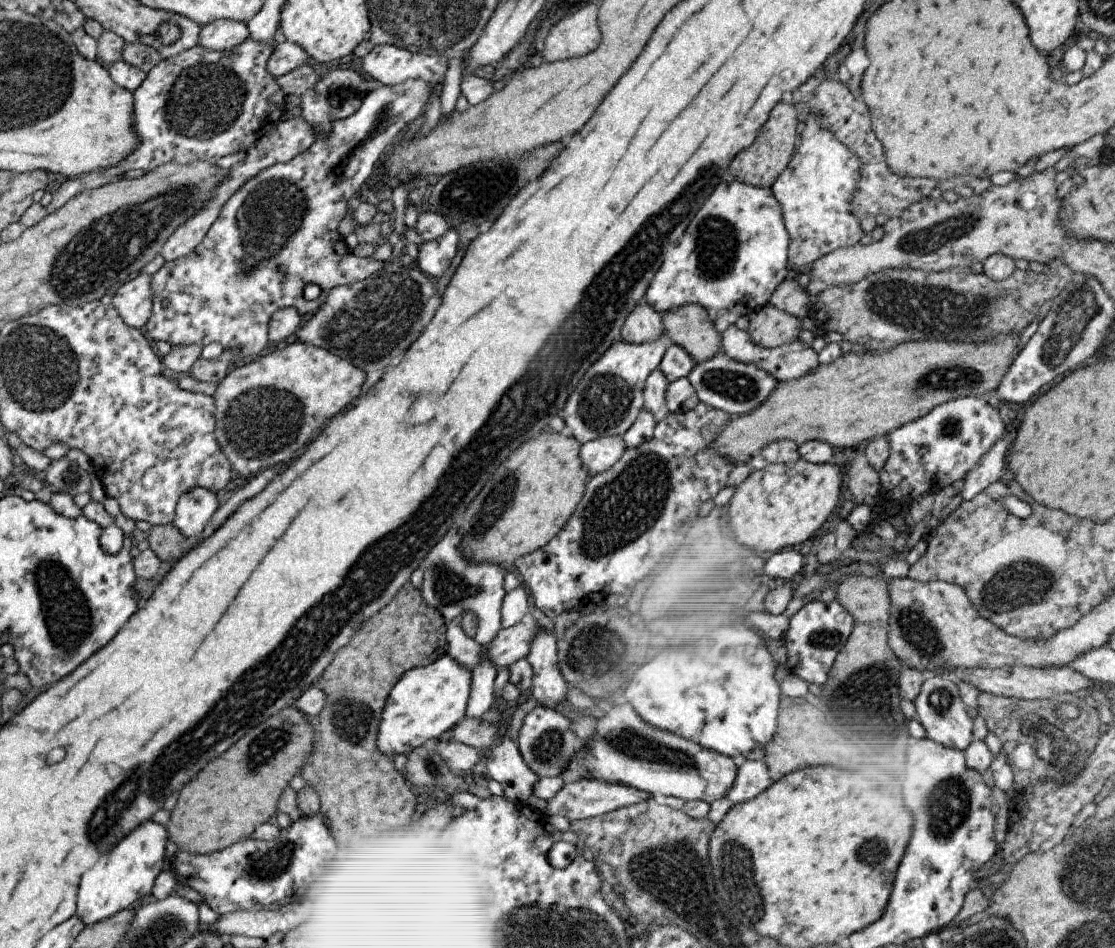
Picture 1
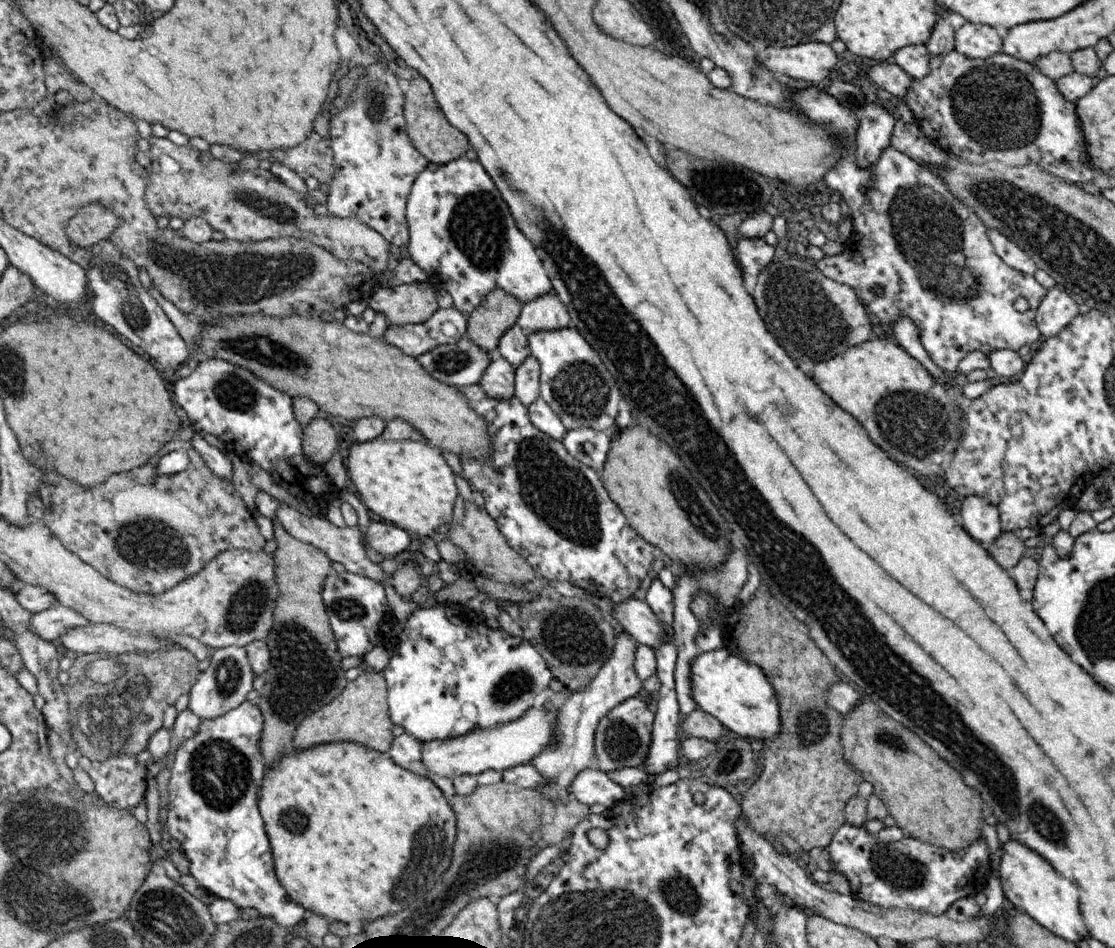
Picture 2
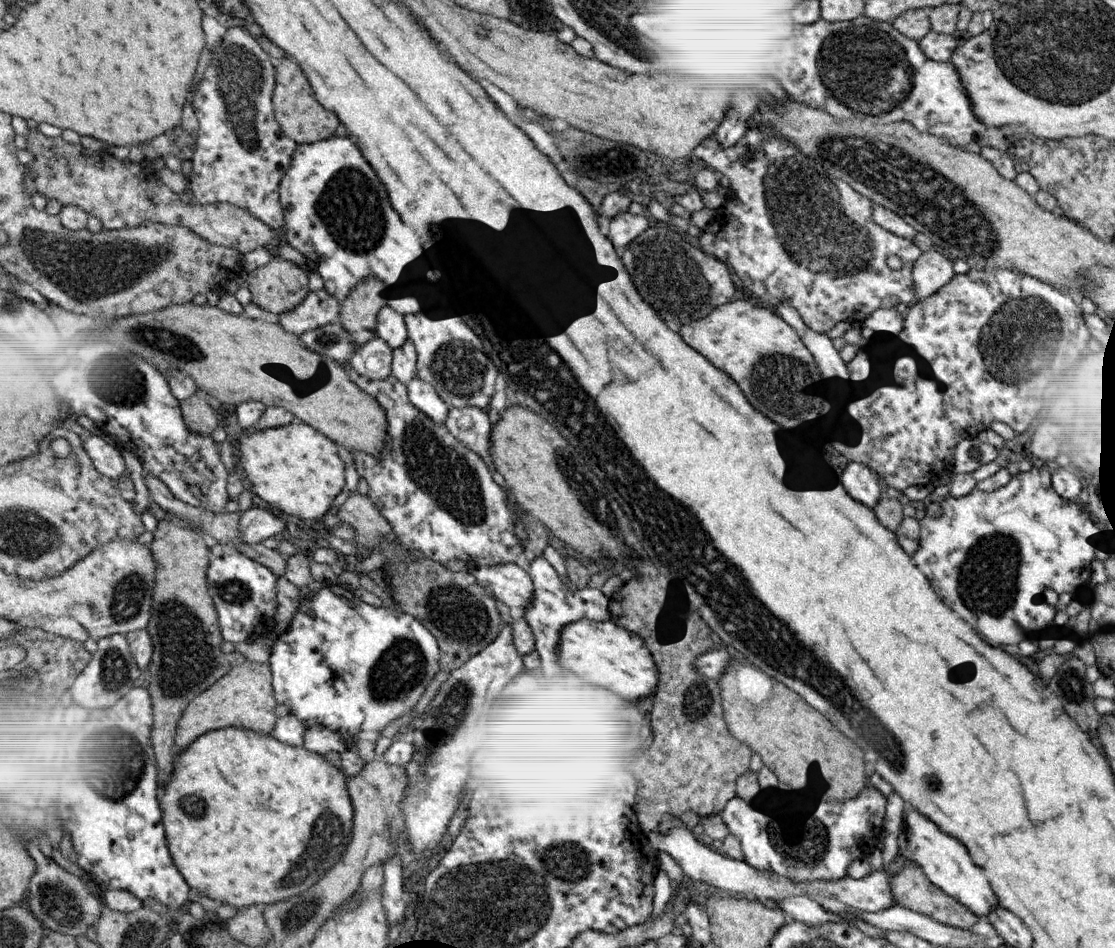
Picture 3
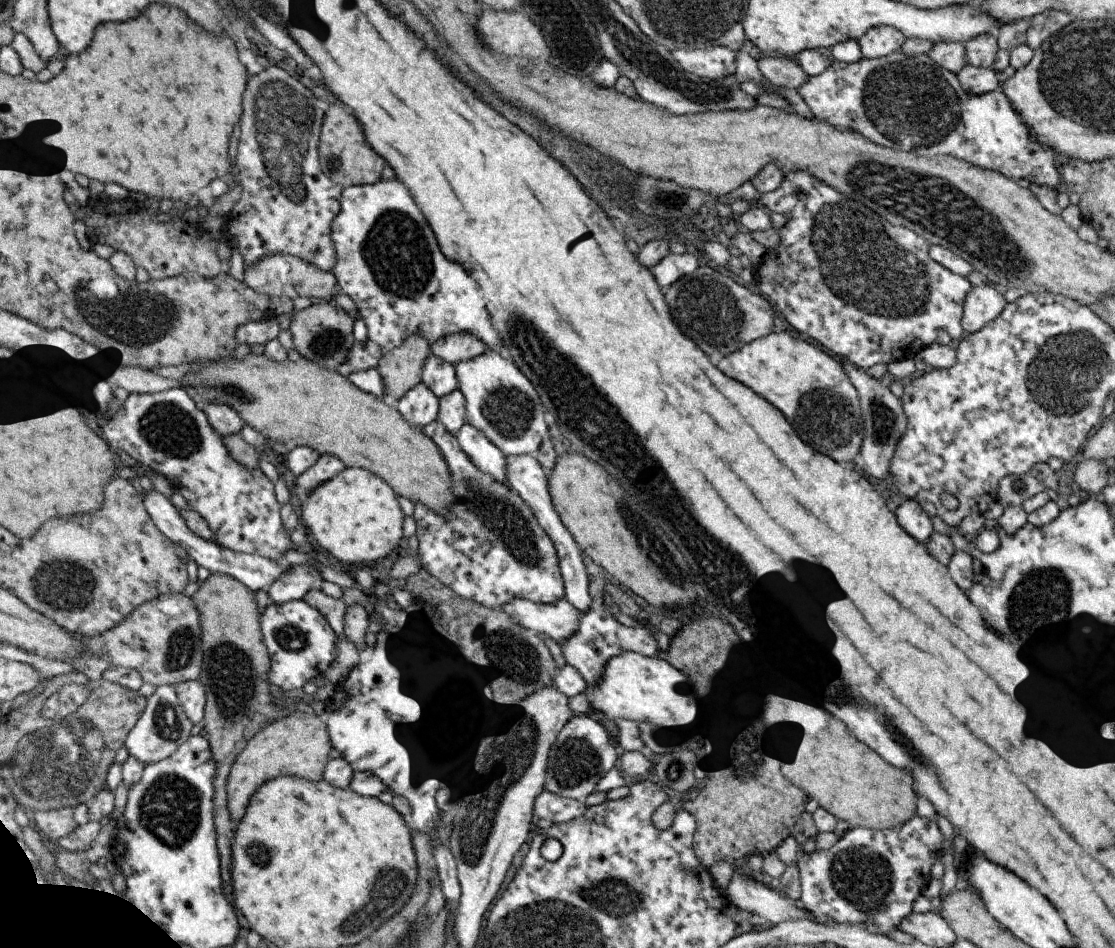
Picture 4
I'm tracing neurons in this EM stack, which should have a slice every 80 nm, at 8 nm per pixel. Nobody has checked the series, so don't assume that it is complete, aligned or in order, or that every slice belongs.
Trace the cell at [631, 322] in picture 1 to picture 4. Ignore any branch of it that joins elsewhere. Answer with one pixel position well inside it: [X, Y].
[458, 347]

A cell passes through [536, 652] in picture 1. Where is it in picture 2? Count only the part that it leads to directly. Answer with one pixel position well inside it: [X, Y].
[576, 720]

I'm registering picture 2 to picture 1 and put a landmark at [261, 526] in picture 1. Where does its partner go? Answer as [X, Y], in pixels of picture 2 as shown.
[917, 528]

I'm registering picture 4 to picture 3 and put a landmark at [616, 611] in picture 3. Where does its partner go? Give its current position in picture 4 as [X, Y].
[671, 649]

